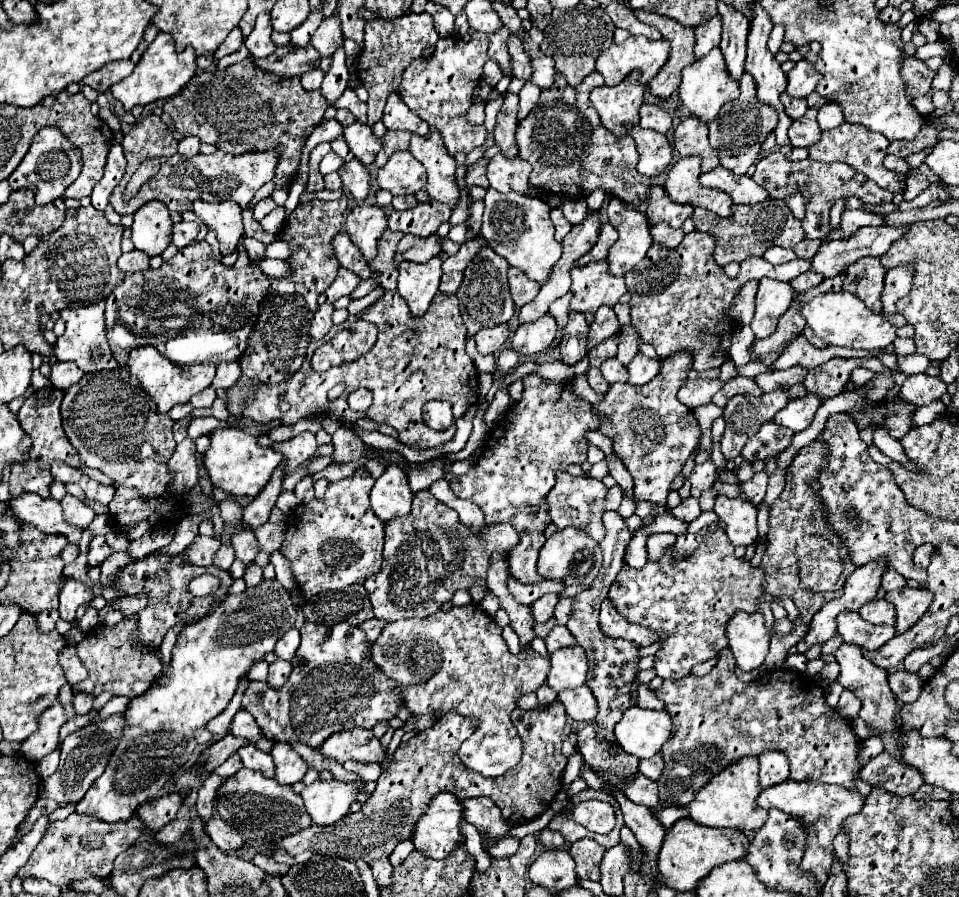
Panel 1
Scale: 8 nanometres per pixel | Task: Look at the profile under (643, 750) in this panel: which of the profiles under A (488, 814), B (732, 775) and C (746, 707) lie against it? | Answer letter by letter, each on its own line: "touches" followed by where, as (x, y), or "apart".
A: apart
B: apart
C: touches (671, 728)

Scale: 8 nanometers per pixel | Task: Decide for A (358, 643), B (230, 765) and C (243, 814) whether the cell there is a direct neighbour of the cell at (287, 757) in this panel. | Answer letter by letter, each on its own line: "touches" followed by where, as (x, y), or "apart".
A: touches (282, 742)
B: apart
C: touches (281, 783)

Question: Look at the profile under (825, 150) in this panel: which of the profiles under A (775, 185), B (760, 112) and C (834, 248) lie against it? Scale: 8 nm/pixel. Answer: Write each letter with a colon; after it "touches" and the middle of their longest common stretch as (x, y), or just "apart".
A: touches (856, 170)
B: apart
C: apart

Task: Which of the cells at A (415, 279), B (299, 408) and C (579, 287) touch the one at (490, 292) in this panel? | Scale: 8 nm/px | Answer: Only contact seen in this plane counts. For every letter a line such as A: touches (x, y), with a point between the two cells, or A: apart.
A: apart
B: touches (461, 314)
C: apart

